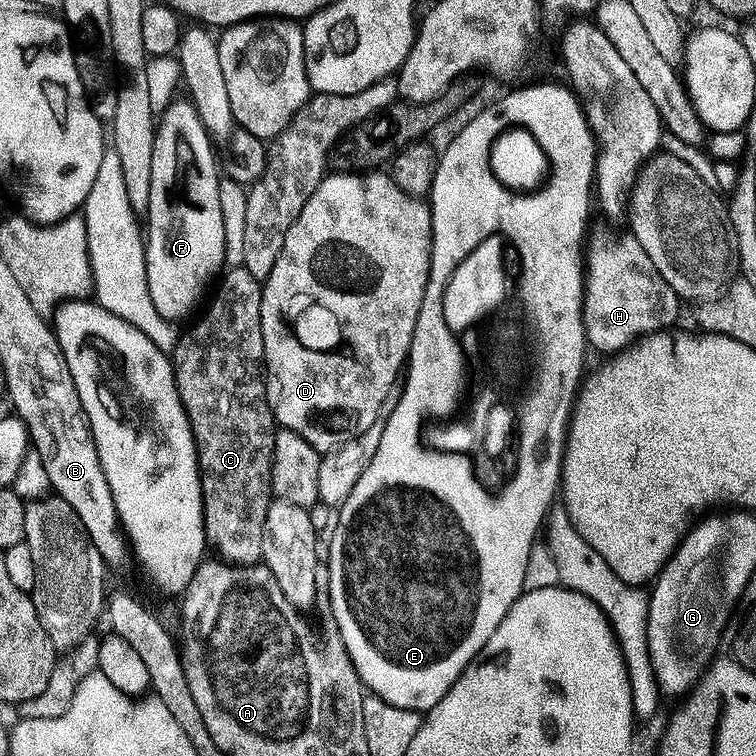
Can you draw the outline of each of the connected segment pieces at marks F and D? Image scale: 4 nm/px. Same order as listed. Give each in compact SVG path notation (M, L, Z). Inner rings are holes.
M191 99L179 100L169 103L167 105L169 108L165 112L163 109L158 120L150 178L152 193L146 213L148 281L152 283L154 306L158 306L158 314L162 314L162 318L173 322L186 319L203 302L208 287L210 292L228 263L226 222L223 221L222 201L219 198L222 164L220 168L219 162L216 161L216 152L212 149L214 141L208 135L206 126Z
M368 170L363 174L325 175L314 198L306 202L306 210L302 210L294 226L290 226L284 249L274 266L274 274L270 274L270 278L263 281L262 338L266 338L264 367L268 373L268 401L276 423L283 431L293 432L306 438L306 442L310 442L310 446L314 446L316 452L328 454L339 448L342 440L341 437L336 437L334 429L324 425L324 416L345 416L360 432L368 432L374 425L381 423L380 411L383 410L388 395L395 390L396 379L399 376L401 379L412 354L418 316L422 314L431 269L432 209L423 199L404 193L391 175L383 176L380 170Z

